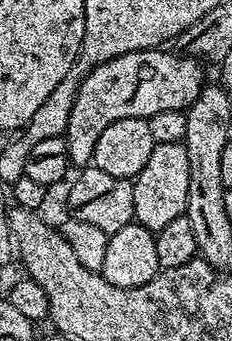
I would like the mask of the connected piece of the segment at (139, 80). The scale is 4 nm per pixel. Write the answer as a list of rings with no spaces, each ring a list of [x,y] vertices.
[[[167,48],[138,50],[92,65],[78,83],[71,111],[67,113],[65,137],[71,165],[82,168],[94,159],[97,136],[117,120],[146,118],[155,120],[158,114],[186,111],[203,91],[204,63],[200,59],[172,52]]]

